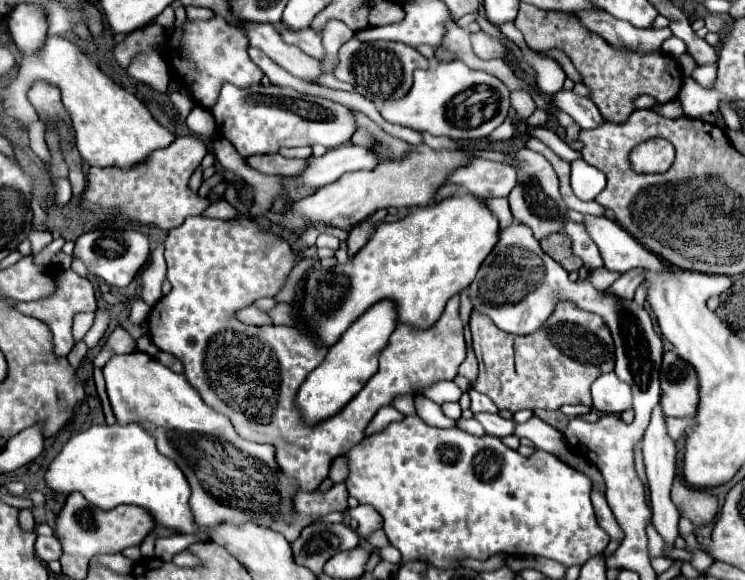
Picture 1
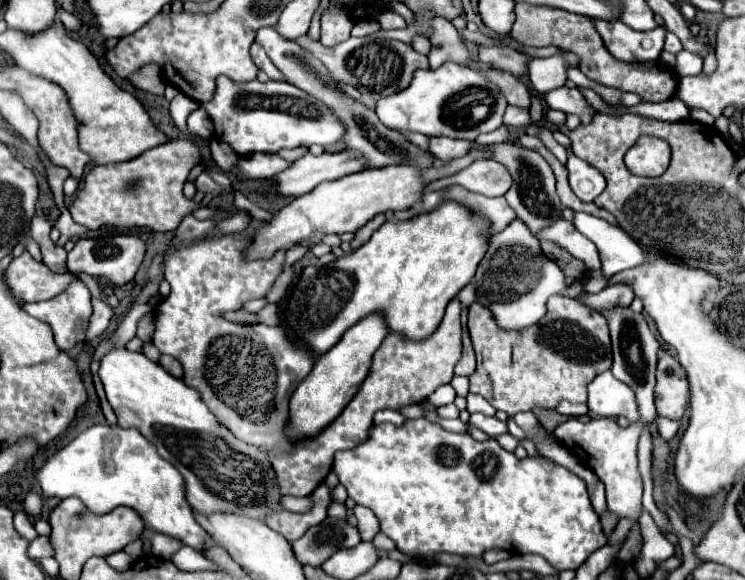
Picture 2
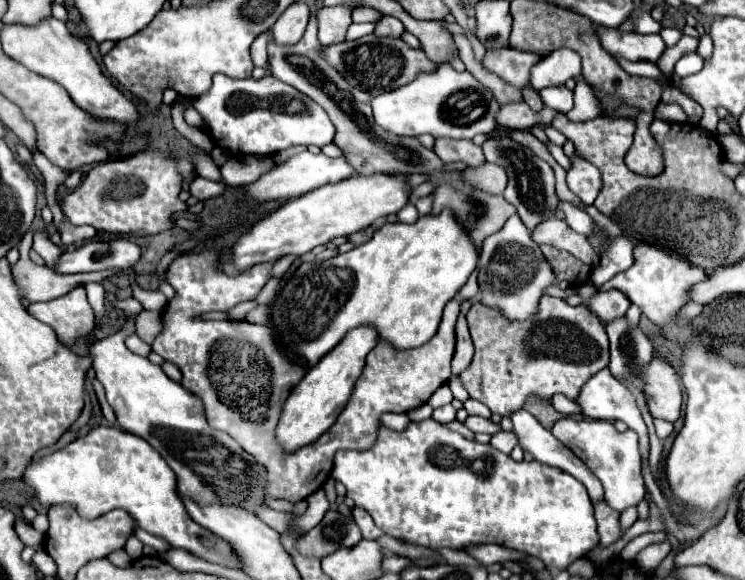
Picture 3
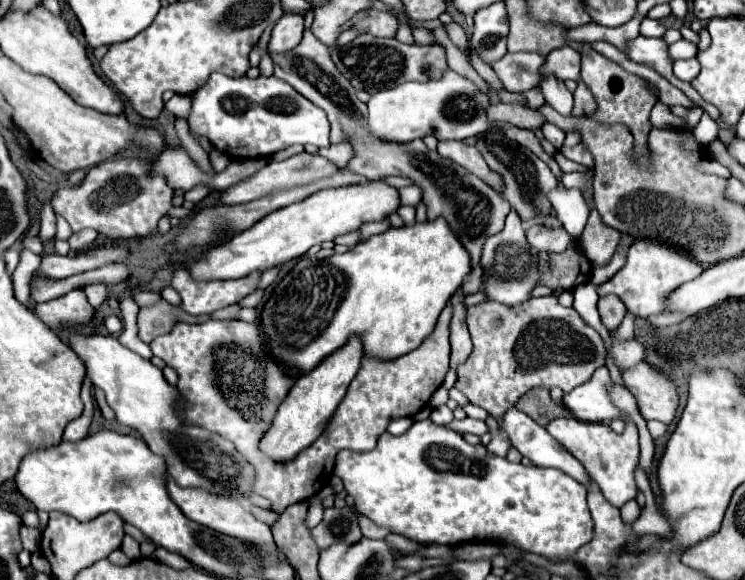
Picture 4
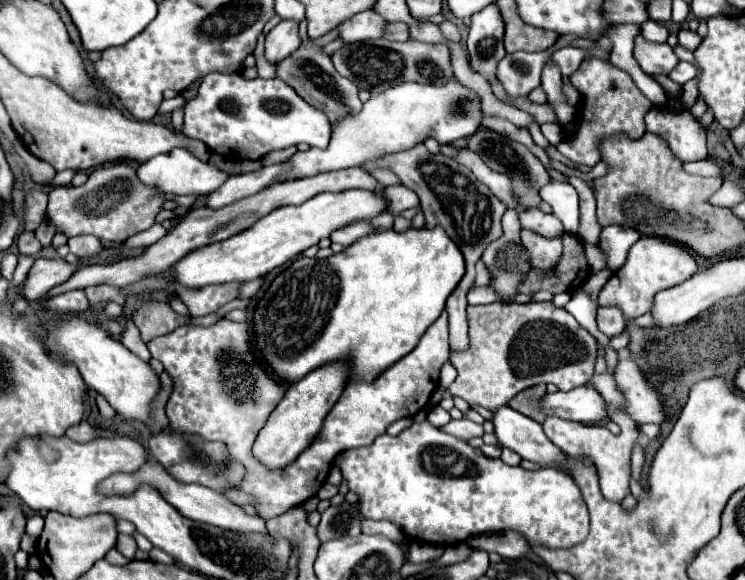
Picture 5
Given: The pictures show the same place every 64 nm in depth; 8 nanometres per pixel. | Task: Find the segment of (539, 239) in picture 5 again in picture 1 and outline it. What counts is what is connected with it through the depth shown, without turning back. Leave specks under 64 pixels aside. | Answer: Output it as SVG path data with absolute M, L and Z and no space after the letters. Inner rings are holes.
M568 222L564 226L564 232L568 234L568 238L572 240L572 250L576 256L580 256L584 260L584 266L588 270L596 270L596 268L602 268L602 256L600 256L600 250L596 246L594 240L590 240L584 224L578 224L578 222Z

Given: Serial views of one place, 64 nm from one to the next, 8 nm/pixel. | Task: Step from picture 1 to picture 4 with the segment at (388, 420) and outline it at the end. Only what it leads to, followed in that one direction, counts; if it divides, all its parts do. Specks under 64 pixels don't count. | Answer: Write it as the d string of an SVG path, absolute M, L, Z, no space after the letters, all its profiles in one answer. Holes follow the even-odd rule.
M404 416L402 418L392 418L390 424L388 424L388 432L394 434L394 436L396 434L404 434L410 426L412 426L412 418L410 416L406 416L406 418Z

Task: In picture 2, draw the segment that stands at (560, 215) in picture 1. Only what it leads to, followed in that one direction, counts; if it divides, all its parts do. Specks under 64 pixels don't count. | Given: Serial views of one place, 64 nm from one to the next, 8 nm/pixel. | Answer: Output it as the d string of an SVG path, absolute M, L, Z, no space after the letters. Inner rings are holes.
M510 142L494 144L490 148L490 152L492 152L492 158L502 162L514 178L512 188L506 192L506 200L508 200L510 208L516 212L516 218L520 218L534 234L542 232L548 224L552 224L552 220L562 218L562 204L556 194L554 172L550 168L550 164L538 152L518 146L518 144L510 144Z

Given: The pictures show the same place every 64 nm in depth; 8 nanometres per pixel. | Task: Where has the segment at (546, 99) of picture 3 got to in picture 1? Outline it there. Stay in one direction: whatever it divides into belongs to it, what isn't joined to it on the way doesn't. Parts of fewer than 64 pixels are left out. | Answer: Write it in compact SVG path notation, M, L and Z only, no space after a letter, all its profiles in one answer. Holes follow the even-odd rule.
M572 90L556 92L552 96L552 102L562 112L570 114L582 130L592 130L592 128L598 128L600 124L604 124L604 118L602 118L600 110L596 108L596 104L590 98L574 94Z

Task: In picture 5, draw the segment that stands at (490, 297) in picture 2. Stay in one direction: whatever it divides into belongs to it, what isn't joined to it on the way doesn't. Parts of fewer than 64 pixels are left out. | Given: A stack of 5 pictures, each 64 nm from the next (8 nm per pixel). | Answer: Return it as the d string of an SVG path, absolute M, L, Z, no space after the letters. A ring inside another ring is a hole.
M508 210L502 218L504 234L490 242L482 254L482 262L492 274L490 286L504 300L518 296L518 286L528 276L532 264L528 260L528 250L520 242L520 220L516 210Z

